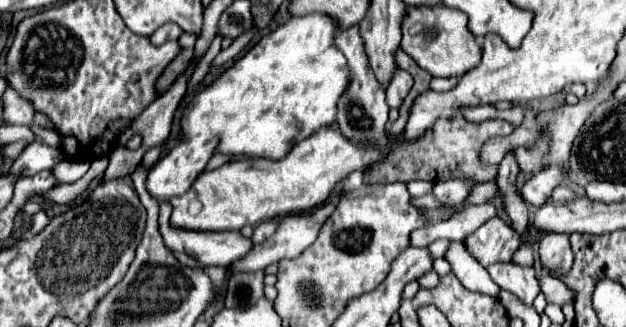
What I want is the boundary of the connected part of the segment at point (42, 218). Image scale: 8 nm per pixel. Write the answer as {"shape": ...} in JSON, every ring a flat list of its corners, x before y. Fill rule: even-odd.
{"shape":[[45,211,36,213,32,218,32,227,30,229,30,233,33,235,37,235,47,226,48,223,49,218,46,215]]}

